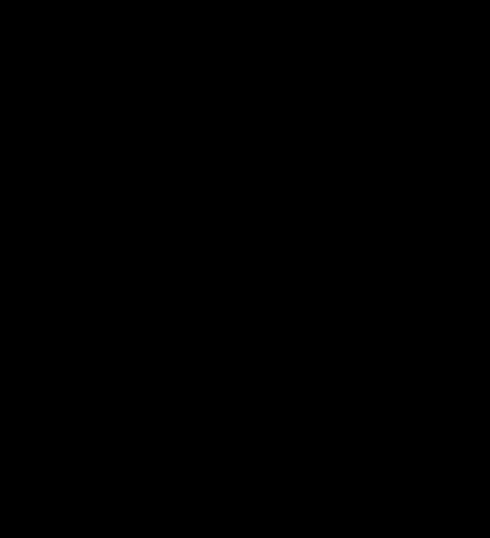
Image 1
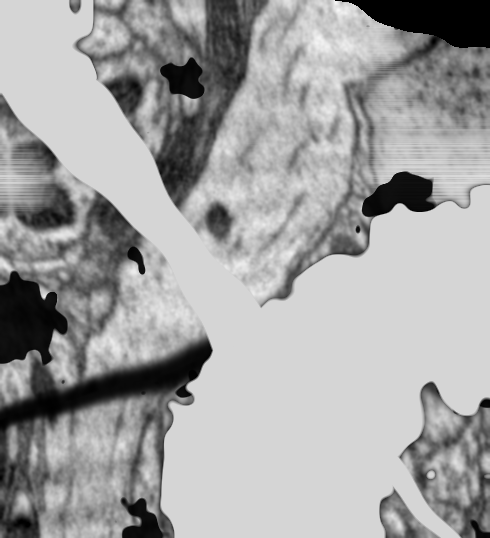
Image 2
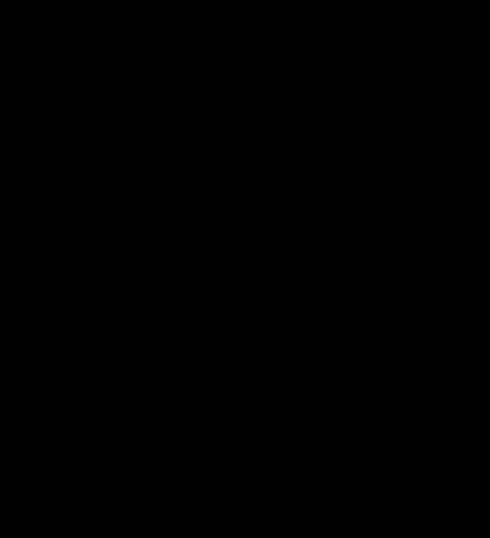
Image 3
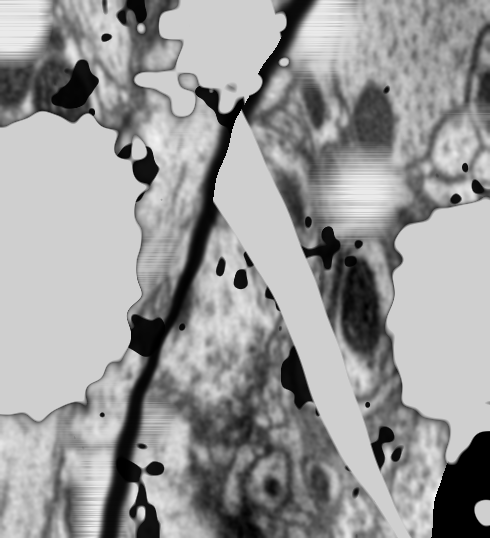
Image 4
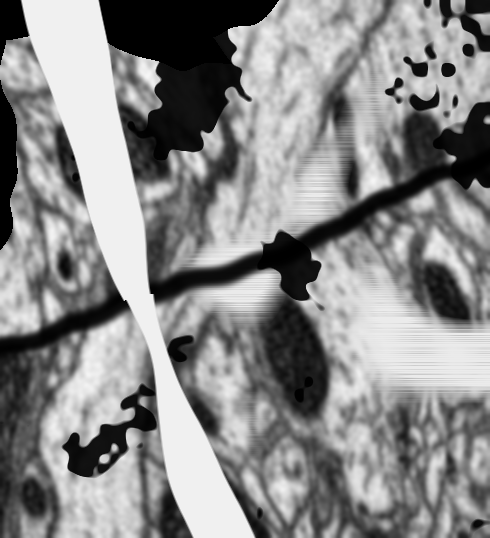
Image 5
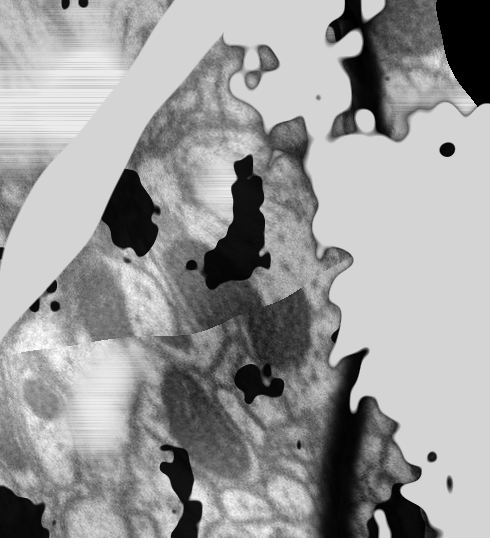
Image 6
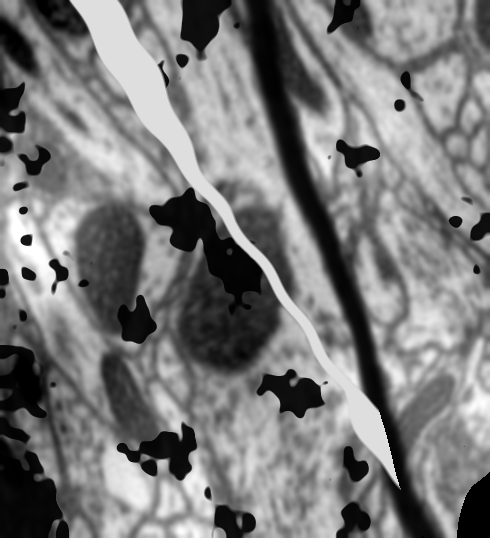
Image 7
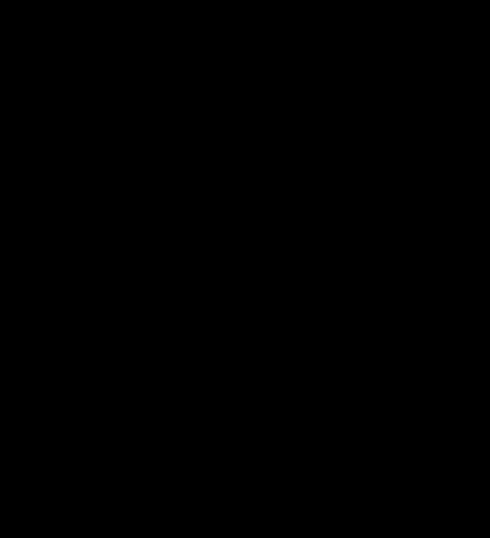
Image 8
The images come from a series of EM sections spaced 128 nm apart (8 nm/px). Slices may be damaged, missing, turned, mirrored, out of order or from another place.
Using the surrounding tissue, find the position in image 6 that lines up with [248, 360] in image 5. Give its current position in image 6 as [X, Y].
[187, 309]

